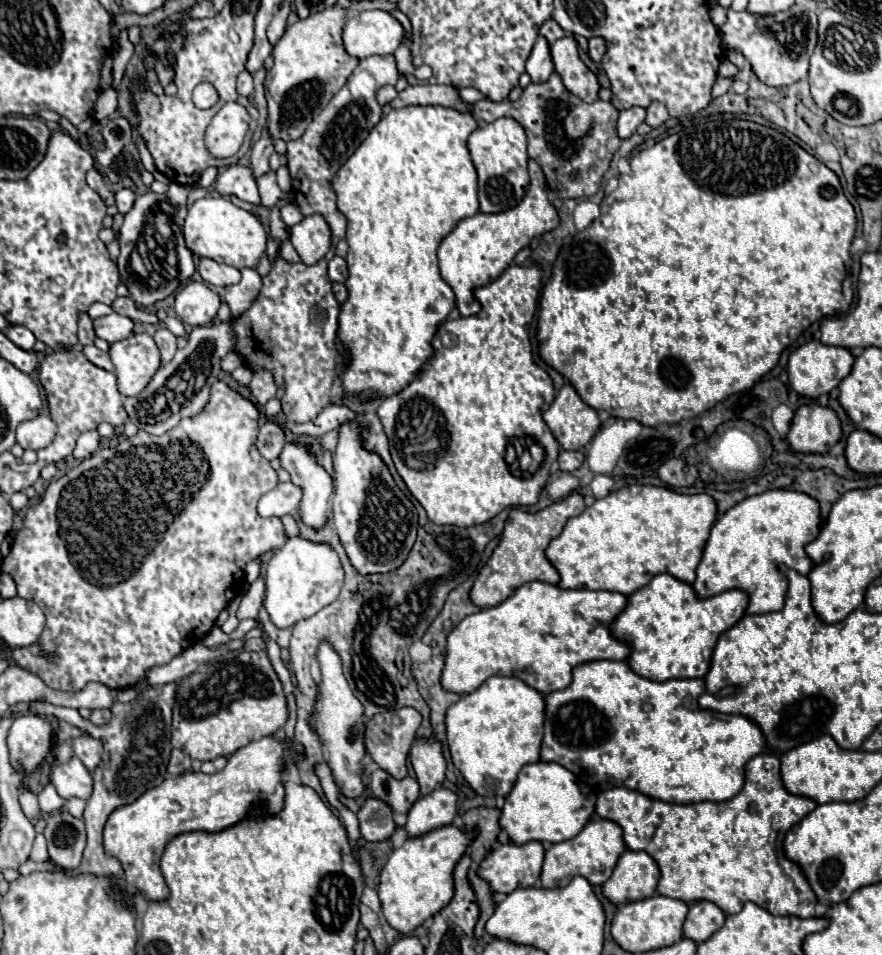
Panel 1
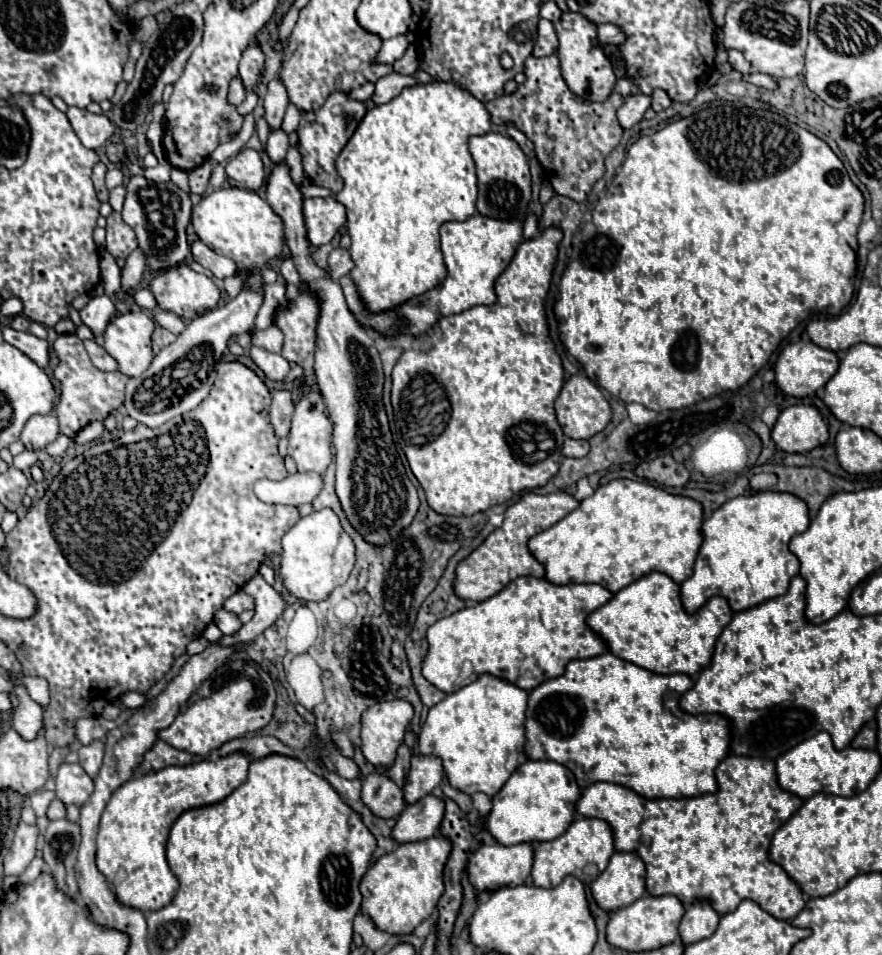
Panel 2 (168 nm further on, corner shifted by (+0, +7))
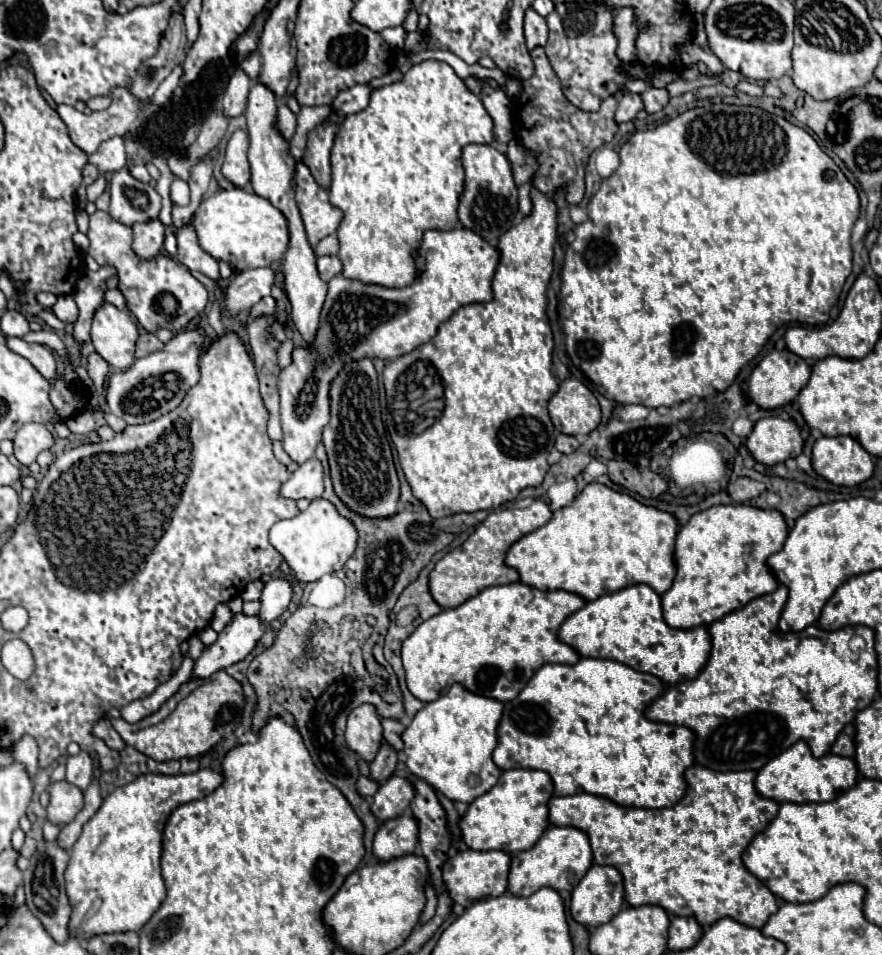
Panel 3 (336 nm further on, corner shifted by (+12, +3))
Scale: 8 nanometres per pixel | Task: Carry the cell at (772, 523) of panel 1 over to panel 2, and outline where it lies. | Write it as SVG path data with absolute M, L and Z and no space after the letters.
M760 491L748 497L734 497L720 505L700 527L702 545L694 575L680 583L680 597L686 613L698 611L710 597L724 597L730 609L738 613L784 595L800 567L788 543L794 535L806 531L808 525L806 503L790 493Z

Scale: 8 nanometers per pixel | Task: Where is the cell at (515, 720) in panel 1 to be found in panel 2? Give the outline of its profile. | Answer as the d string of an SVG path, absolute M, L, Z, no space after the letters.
M482 675L456 693L446 695L428 711L428 717L418 735L418 749L422 755L436 755L442 759L450 785L466 795L482 791L496 795L508 781L510 773L528 761L524 755L524 711L528 693L516 685Z

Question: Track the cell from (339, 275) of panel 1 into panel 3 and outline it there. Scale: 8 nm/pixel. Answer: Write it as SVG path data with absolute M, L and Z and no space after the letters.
M326 255L326 257L318 257L318 271L320 271L320 277L324 281L330 281L332 277L340 275L342 273L342 263L338 257L334 255Z

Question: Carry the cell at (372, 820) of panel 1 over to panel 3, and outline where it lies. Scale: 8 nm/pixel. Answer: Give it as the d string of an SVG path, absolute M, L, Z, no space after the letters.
M382 743L376 759L370 763L372 779L376 783L384 783L386 779L392 777L394 769L396 769L396 763L398 763L398 753L394 749L390 749L386 743Z

